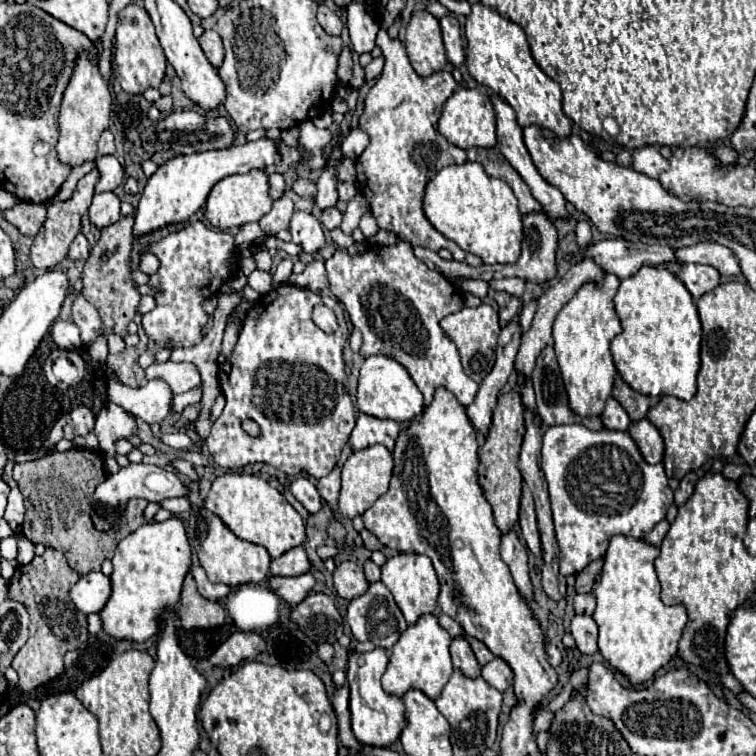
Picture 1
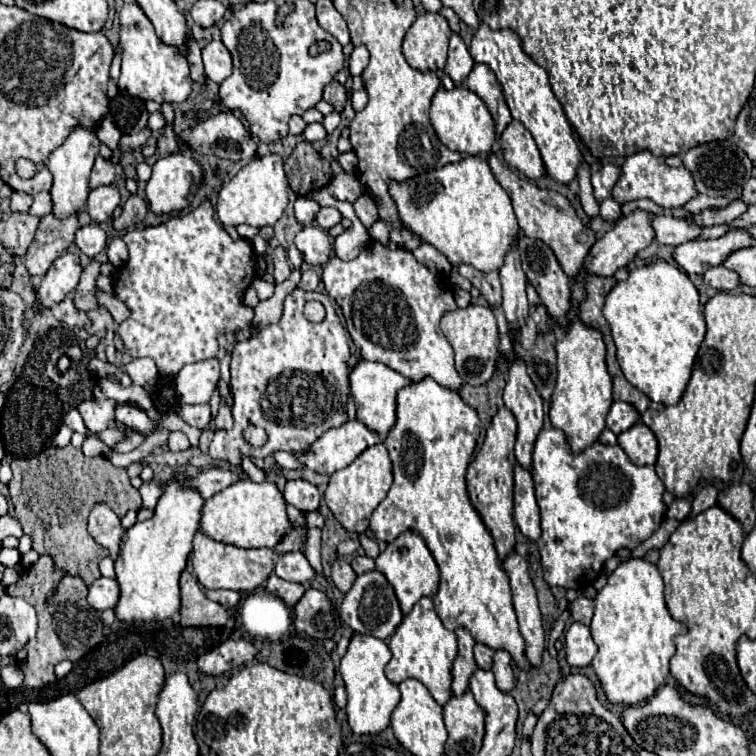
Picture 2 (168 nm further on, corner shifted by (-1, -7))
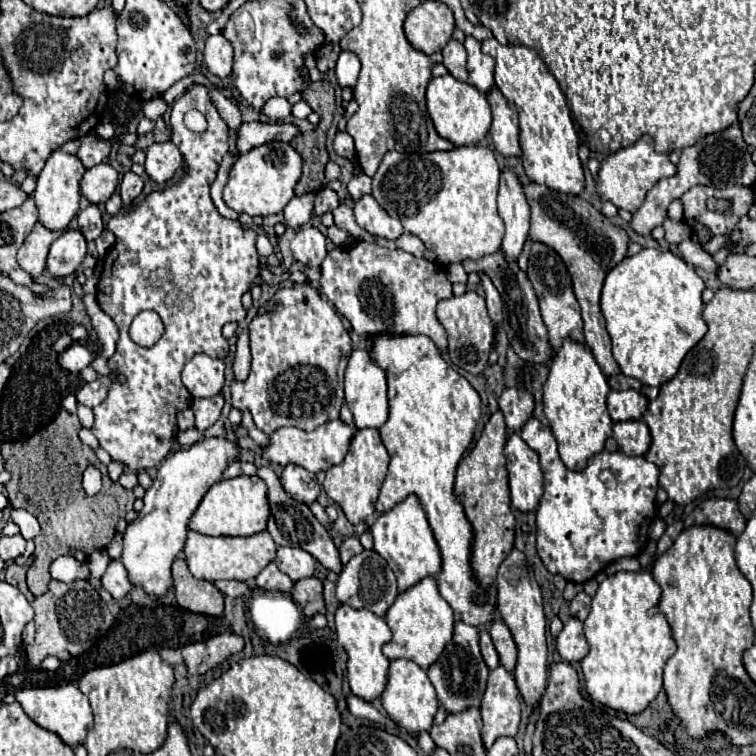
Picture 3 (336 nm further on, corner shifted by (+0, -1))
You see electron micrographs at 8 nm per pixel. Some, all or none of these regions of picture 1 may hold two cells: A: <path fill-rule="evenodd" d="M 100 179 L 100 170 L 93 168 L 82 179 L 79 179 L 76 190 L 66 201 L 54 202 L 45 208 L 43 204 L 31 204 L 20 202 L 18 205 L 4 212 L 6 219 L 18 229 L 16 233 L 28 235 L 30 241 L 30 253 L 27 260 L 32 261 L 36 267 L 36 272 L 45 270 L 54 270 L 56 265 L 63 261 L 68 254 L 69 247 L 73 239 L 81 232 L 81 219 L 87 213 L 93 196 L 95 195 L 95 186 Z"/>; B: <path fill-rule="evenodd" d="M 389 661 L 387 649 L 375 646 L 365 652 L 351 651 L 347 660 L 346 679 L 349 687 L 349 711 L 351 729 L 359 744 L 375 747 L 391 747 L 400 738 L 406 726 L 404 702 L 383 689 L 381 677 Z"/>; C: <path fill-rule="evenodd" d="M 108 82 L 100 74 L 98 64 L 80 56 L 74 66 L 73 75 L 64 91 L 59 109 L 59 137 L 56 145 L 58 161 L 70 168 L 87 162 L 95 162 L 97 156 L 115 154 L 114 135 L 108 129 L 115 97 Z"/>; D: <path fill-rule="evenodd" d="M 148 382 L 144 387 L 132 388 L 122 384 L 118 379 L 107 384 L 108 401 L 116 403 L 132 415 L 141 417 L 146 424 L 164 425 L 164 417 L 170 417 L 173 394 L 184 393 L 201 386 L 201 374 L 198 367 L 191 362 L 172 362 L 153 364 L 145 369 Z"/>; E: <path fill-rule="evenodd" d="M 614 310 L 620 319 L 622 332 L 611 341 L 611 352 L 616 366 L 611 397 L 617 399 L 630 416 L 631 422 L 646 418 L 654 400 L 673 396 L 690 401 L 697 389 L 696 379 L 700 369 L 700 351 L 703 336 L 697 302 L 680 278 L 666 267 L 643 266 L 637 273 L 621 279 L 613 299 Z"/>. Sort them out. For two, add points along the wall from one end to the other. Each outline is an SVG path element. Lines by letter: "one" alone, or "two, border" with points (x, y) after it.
A: two, border (47, 209), (43, 223), (31, 240)
B: one
C: two, border (107, 128), (98, 138), (98, 155)
D: two, border (148, 380), (150, 378), (162, 379), (173, 393)
E: two, border (618, 371), (621, 378), (629, 386), (644, 394), (648, 394), (654, 399)

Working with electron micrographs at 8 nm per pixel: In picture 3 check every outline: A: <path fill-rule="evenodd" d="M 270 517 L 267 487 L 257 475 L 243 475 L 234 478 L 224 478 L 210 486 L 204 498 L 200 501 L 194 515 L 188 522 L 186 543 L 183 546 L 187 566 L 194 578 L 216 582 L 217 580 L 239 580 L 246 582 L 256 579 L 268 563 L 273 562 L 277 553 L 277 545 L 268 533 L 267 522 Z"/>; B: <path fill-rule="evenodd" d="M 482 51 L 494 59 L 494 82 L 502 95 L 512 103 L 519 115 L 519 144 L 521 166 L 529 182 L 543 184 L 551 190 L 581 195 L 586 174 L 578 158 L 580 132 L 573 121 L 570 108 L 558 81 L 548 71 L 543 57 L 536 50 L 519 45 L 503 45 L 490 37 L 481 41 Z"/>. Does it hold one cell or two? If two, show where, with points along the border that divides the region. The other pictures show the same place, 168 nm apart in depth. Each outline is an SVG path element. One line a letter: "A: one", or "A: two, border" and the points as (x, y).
A: two, border (266, 529), (264, 528), (250, 535), (214, 536), (197, 531), (189, 531)
B: one

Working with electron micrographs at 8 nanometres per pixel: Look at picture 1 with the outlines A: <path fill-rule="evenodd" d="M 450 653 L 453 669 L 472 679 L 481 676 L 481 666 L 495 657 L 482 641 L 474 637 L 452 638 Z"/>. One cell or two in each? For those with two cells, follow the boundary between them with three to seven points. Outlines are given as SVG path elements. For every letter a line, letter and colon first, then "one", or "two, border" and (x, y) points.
A: two, border (467, 638), (467, 643), (475, 659), (481, 665)

